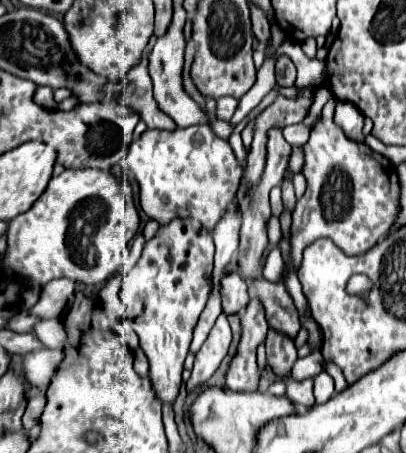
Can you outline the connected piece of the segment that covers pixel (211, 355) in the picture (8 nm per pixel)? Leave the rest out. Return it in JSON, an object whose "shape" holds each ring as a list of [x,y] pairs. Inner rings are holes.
{"shape":[[[222,313],[208,339],[204,341],[202,349],[196,353],[196,359],[194,359],[194,369],[192,369],[192,377],[190,381],[186,383],[186,391],[192,395],[196,391],[196,387],[204,385],[212,375],[214,371],[220,367],[222,359],[226,357],[228,353],[228,347],[230,347],[230,341],[232,341],[232,333],[230,333],[230,325],[226,321],[226,315]]]}

